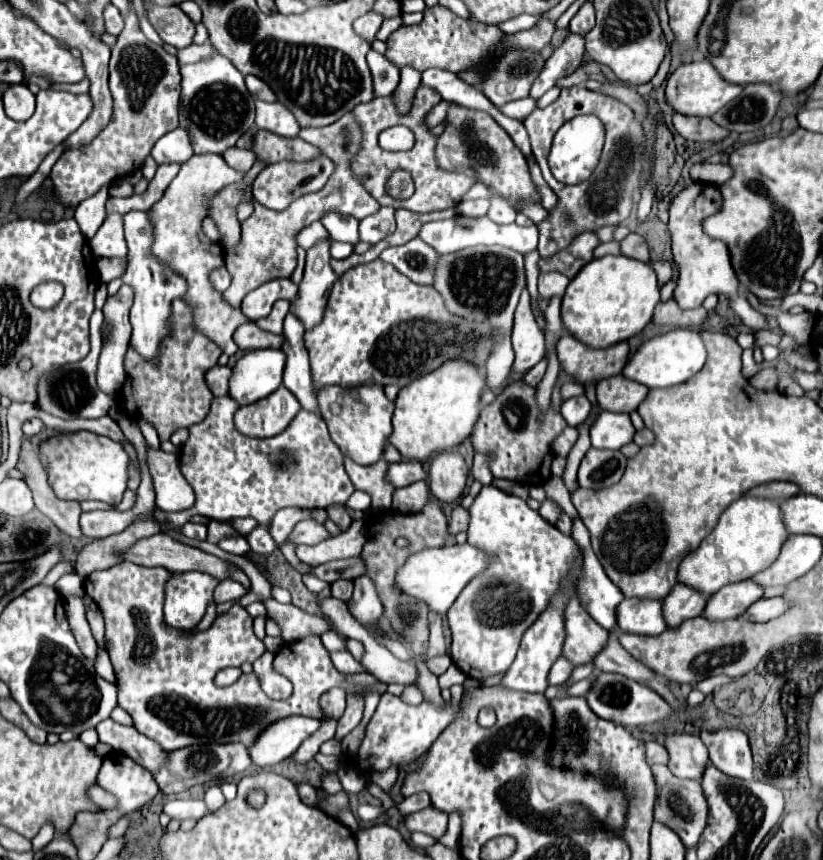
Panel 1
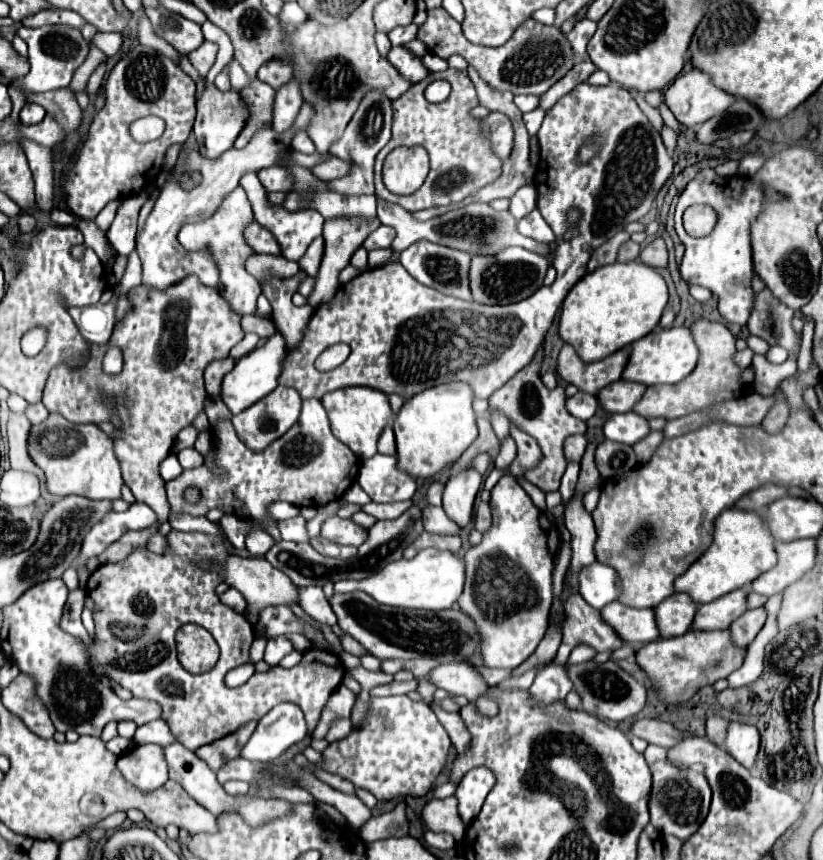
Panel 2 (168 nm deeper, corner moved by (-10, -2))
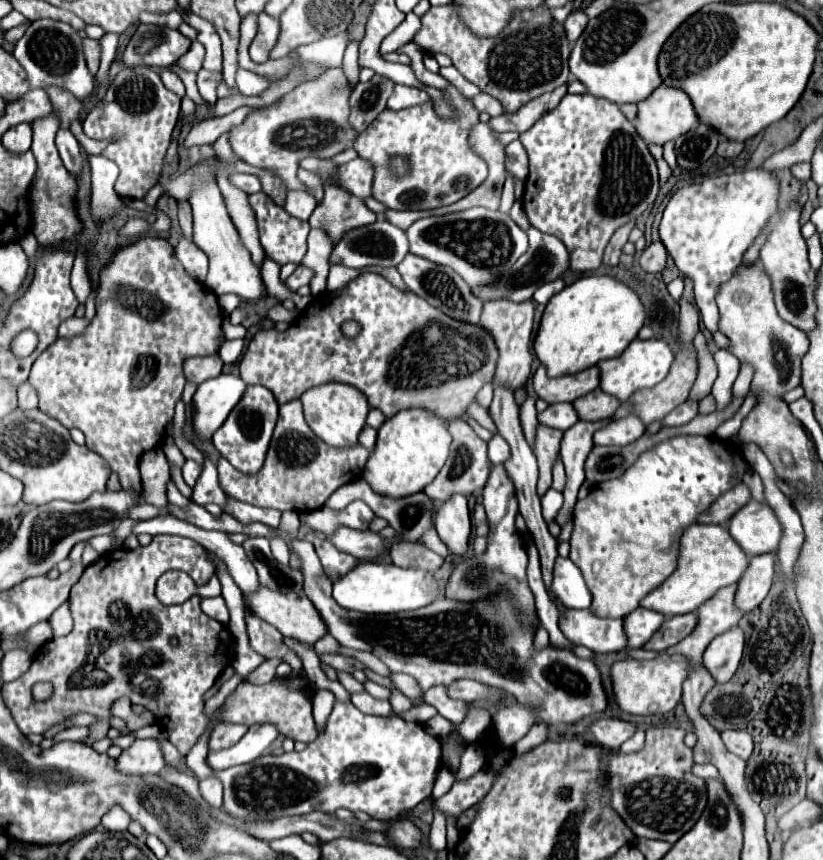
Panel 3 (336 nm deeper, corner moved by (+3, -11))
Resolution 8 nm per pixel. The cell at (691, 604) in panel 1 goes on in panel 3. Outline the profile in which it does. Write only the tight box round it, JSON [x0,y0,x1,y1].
[624,607,664,649]

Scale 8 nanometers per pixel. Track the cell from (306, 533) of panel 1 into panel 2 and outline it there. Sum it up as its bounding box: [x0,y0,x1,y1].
[321,516,367,546]

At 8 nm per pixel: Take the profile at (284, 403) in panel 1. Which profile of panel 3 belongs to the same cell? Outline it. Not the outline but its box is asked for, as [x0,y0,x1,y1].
[212,385,278,475]

